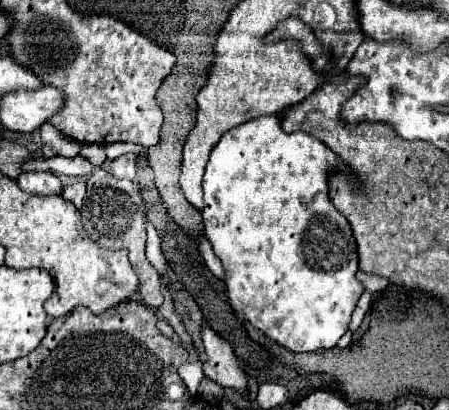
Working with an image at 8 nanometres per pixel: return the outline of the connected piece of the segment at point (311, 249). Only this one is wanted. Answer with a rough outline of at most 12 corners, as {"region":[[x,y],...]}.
{"region":[[278,116],[228,130],[204,234],[240,322],[334,348],[364,286],[342,166]]}

